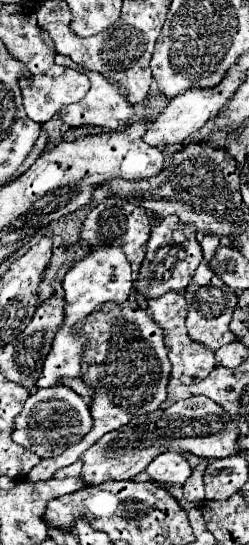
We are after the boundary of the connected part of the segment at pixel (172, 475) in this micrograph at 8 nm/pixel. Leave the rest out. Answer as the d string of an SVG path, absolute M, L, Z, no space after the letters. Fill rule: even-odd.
M166 451L164 453L164 463L150 463L150 467L146 469L146 473L156 483L184 485L184 481L192 473L192 467L184 459L182 453L178 453L178 451Z

